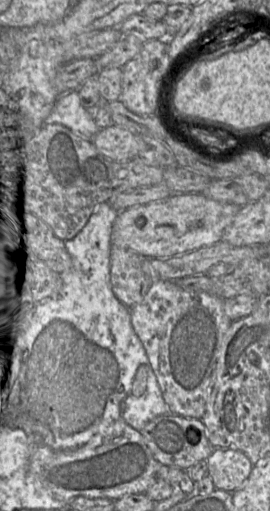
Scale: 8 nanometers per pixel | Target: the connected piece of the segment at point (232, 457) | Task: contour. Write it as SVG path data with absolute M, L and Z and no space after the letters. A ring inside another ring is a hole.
M214 449L206 459L208 474L215 489L233 493L250 476L253 464L237 449Z

